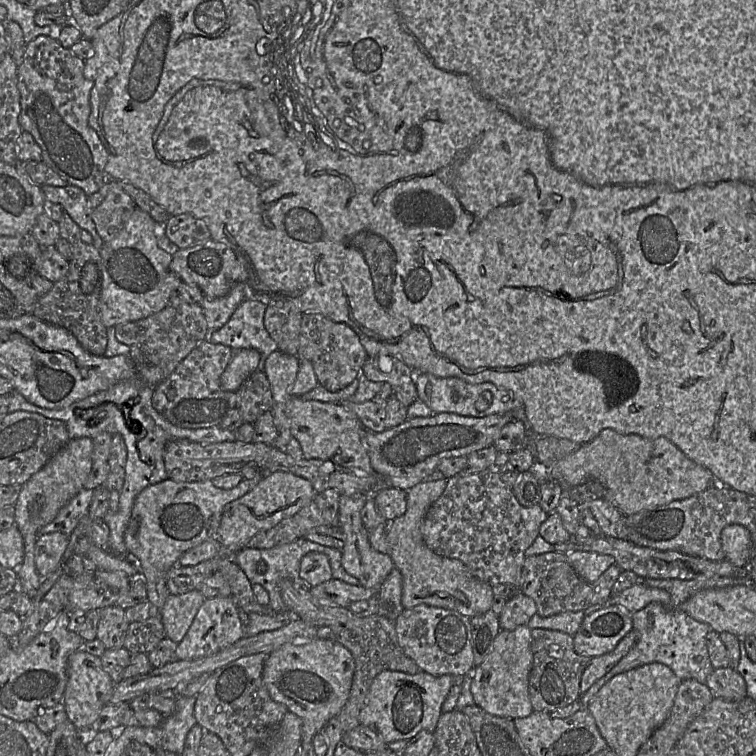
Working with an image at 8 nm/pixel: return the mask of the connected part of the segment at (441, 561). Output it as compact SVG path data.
M447 479L424 481L408 489L406 511L387 521L388 555L403 578L402 605L404 609L425 604L455 610L469 618L492 608L493 587L478 579L460 560L440 556L425 544L421 523L430 506L442 495Z

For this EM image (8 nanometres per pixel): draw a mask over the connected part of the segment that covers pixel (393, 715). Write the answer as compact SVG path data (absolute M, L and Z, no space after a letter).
M383 670L370 687L359 715L360 724L374 729L387 744L397 740L409 741L421 730L434 733L443 713L443 703L454 684L455 677L452 675L434 676L424 671L408 674Z

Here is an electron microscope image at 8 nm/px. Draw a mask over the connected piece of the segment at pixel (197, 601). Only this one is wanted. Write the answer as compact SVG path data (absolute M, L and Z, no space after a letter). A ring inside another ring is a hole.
M196 589L179 595L170 594L160 610L166 637L178 645L204 600L205 597Z

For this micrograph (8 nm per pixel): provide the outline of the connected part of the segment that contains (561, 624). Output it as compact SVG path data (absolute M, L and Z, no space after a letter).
M592 604L583 611L563 612L549 617L541 617L535 614L528 622L532 629L557 630L574 636L581 626L584 618L608 605Z

